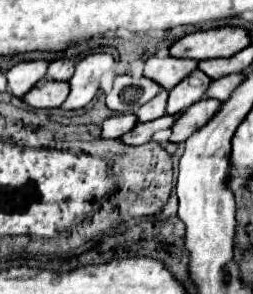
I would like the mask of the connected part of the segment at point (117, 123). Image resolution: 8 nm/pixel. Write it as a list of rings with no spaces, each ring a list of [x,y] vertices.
[[[121,114],[121,116],[105,118],[101,122],[101,138],[121,138],[133,126],[135,126],[135,116],[133,114]]]

